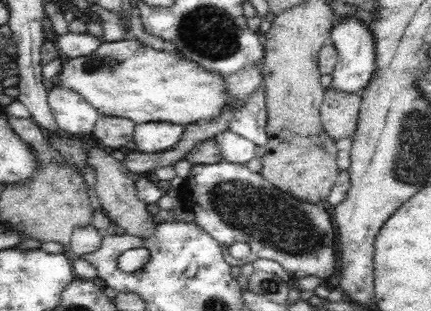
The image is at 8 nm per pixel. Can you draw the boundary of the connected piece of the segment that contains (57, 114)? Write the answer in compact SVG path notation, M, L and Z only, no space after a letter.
M54 80L47 101L60 130L71 135L93 134L101 114L83 96Z

